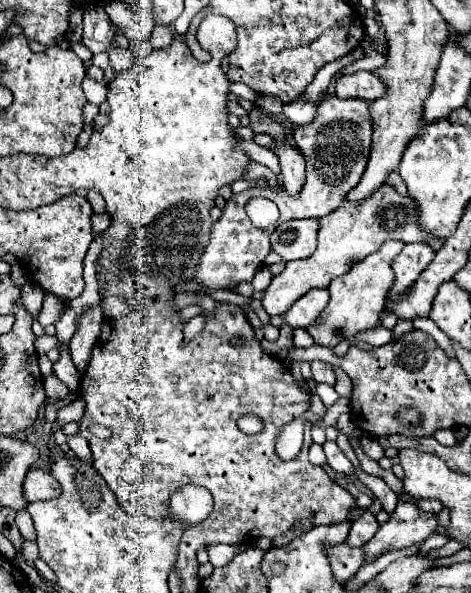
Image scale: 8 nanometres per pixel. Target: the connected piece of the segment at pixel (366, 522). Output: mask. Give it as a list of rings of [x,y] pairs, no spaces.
[[[365,512],[359,520],[353,522],[351,530],[349,530],[349,536],[347,536],[347,546],[363,546],[365,542],[369,542],[373,538],[373,534],[377,532],[379,524],[375,520],[373,514]]]

